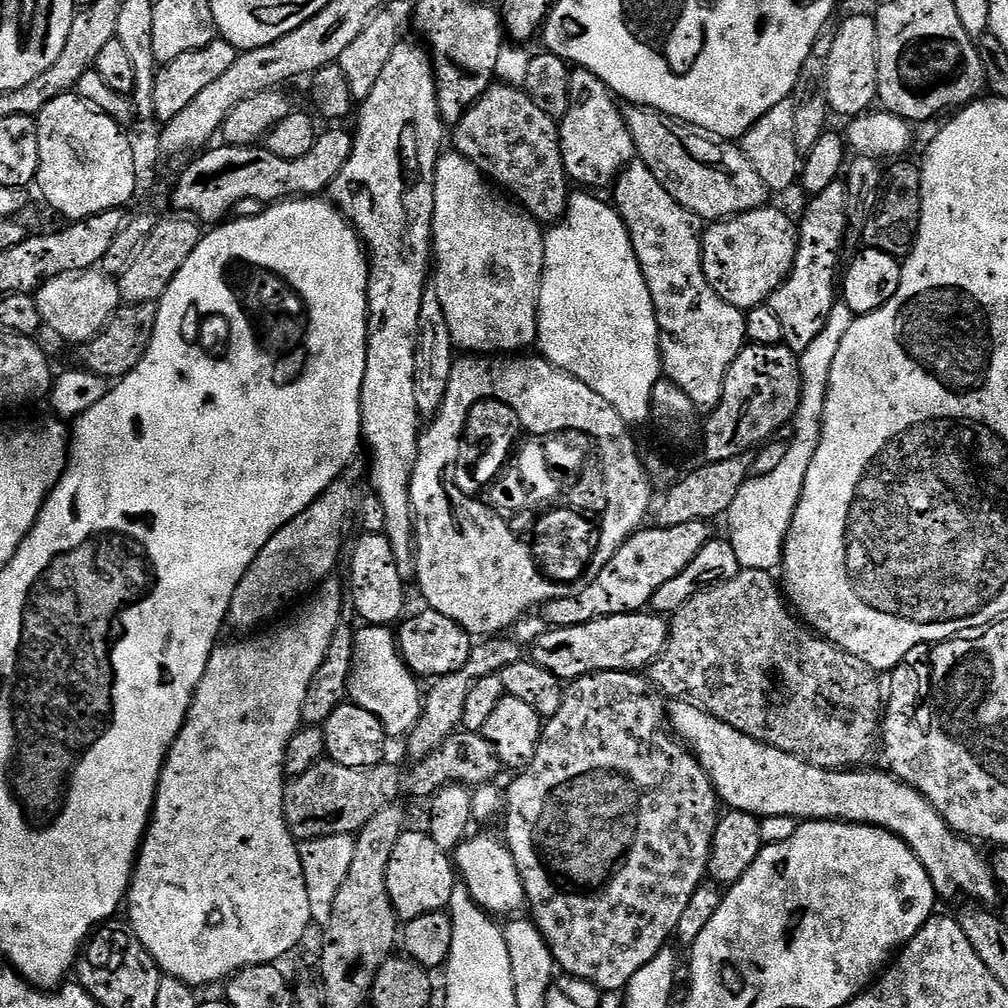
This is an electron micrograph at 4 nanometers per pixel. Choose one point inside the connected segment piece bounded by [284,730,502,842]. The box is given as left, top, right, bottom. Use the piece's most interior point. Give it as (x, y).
(330, 799)

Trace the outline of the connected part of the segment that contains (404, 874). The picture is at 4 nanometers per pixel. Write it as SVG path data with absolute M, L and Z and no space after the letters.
M406 830L398 838L394 845L394 854L390 854L390 866L386 870L386 886L390 890L390 902L394 906L397 917L407 922L418 918L418 914L430 914L447 909L450 902L450 894L458 883L458 872L454 867L454 860L447 851L438 848L438 843L429 836L427 831L412 832Z

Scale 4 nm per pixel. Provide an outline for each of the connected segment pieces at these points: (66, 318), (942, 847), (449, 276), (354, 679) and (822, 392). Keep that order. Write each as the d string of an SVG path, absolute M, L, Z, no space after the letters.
M102 270L67 272L50 278L36 289L36 305L45 329L72 344L87 345L102 331L112 315L122 307L119 283Z
M673 699L667 705L668 723L675 735L686 745L696 761L706 770L717 796L731 811L745 812L751 816L793 816L797 822L810 820L843 820L845 824L872 824L876 828L884 828L902 838L914 850L914 854L922 862L926 874L930 874L930 882L934 886L937 897L956 896L961 892L969 896L969 901L979 902L984 906L992 906L998 897L996 875L992 873L992 865L987 855L979 852L971 839L956 835L930 806L930 802L918 790L914 790L906 782L902 782L891 771L860 772L864 770L829 770L808 764L794 754L786 754L769 744L758 742L714 718L697 704L688 700Z
M448 150L441 155L440 160L436 164L436 177L434 178L434 218L432 219L432 250L434 253L434 290L438 294L438 302L442 302L442 310L446 314L446 322L450 326L450 334L452 335L452 343L461 353L464 354L520 354L525 350L531 349L536 344L536 311L538 310L538 302L540 301L540 283L544 277L544 238L546 232L539 220L534 219L530 213L521 208L515 200L509 198L497 185L493 184L484 173L478 170L478 166L474 166L474 162L470 162L466 157L461 156L455 150Z
M361 625L353 633L353 657L348 694L351 703L362 706L378 718L390 738L405 737L417 724L423 712L422 688L405 660L401 658L399 641L389 625Z
M842 302L836 303L830 310L830 318L826 318L826 326L822 326L822 330L818 333L818 338L814 338L814 343L799 353L800 405L794 417L796 433L790 436L786 459L772 473L749 478L742 486L742 490L738 490L726 514L726 521L728 520L726 536L732 541L734 554L738 554L741 569L772 572L781 567L784 559L784 539L788 536L794 510L800 501L802 486L806 482L806 470L810 470L810 462L822 438L830 366L834 366L838 346L842 338L846 338L846 330L850 330L853 319L850 306Z

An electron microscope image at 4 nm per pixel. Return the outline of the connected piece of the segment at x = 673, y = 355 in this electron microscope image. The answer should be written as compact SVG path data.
M639 158L620 173L614 185L616 200L614 207L624 219L628 233L634 246L634 254L640 263L642 274L646 278L646 286L650 290L650 298L654 302L656 321L660 327L660 363L662 372L674 386L678 386L690 398L701 413L711 414L722 398L722 390L726 382L726 374L730 366L738 358L738 354L746 346L746 322L744 312L730 306L706 282L706 274L702 266L702 221L690 210L686 210L650 174L650 170Z

